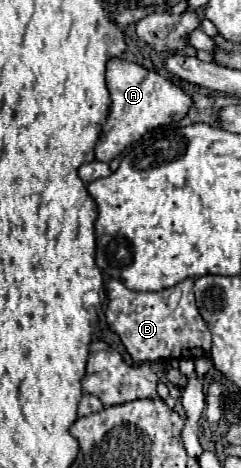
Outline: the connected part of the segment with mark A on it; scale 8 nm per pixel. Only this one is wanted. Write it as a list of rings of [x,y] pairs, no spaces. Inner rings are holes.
[[[110,59],[106,67],[106,83],[110,91],[110,113],[102,127],[102,135],[96,143],[96,159],[112,161],[118,157],[128,145],[138,141],[146,131],[170,125],[172,121],[180,121],[186,117],[190,107],[194,105],[192,97],[186,95],[180,87],[176,87],[170,79],[150,71],[138,63],[130,63],[124,59]]]

